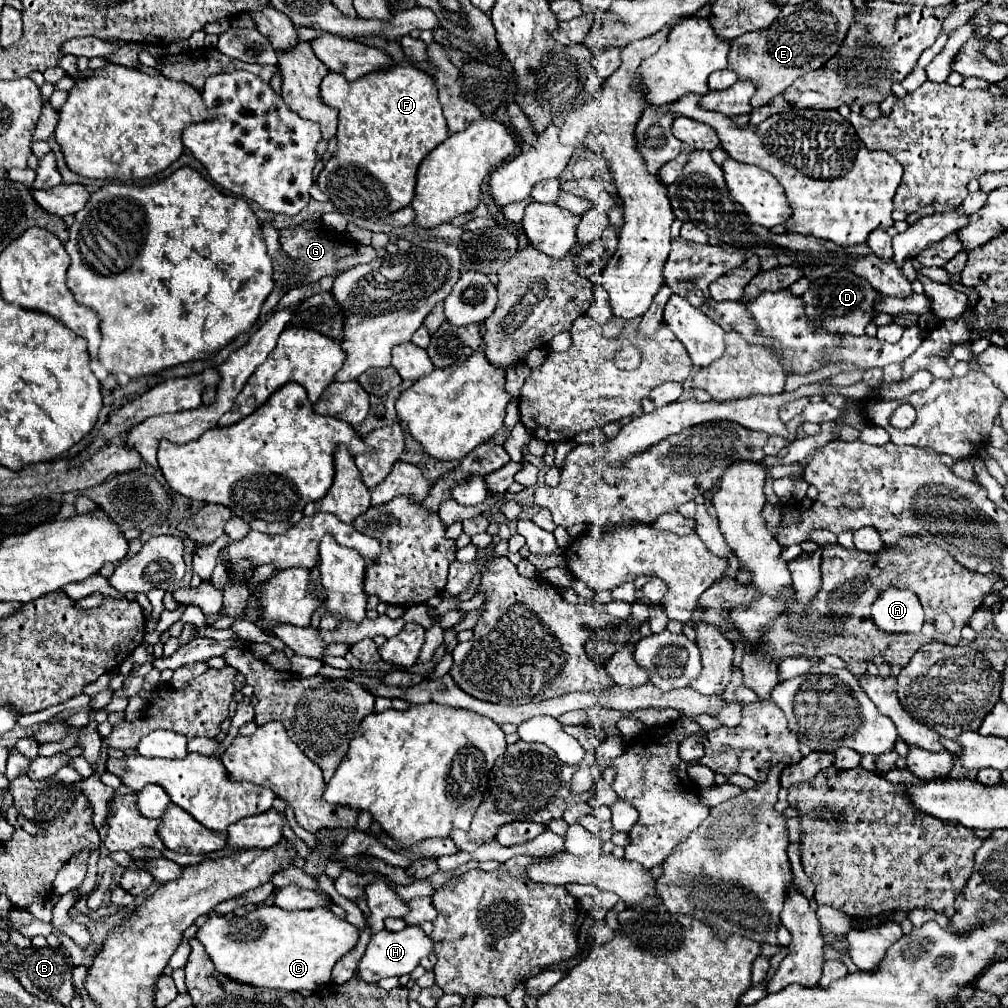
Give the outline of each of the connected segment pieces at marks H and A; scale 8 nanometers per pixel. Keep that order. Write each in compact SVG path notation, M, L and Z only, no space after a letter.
M407 926L401 932L381 930L371 936L371 940L363 952L363 958L357 964L359 978L363 982L379 982L381 978L387 978L387 976L411 974L419 966L419 960L423 956L431 954L431 950L433 950L433 940L419 926Z
M895 586L879 592L879 598L871 606L871 620L877 628L891 634L919 632L923 626L923 608L919 598L911 590L901 590Z

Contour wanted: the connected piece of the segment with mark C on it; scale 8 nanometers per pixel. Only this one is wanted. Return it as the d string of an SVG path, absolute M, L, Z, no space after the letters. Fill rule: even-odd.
M259 906L243 918L227 922L225 916L209 916L197 930L197 940L205 946L207 956L217 972L239 984L273 990L317 990L329 984L337 960L357 944L357 928L337 918L329 908L287 912L277 906Z

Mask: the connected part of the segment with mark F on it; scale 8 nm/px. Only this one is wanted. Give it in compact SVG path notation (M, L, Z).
M393 64L353 82L329 72L321 82L321 100L339 110L337 152L317 178L335 208L349 218L381 220L409 206L417 166L449 136L433 76L413 64Z

